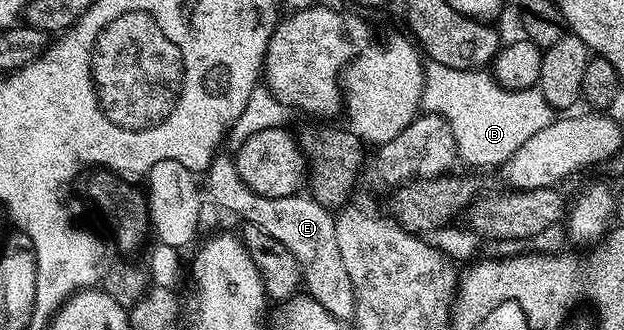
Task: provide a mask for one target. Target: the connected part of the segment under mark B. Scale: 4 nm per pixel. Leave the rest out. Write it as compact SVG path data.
M428 62L423 77L422 110L427 113L438 113L451 124L457 136L457 151L471 163L495 163L501 165L513 153L523 151L528 146L533 133L545 129L556 118L556 108L552 107L547 96L535 85L524 85L517 88L503 87L487 69L462 71L449 65Z

